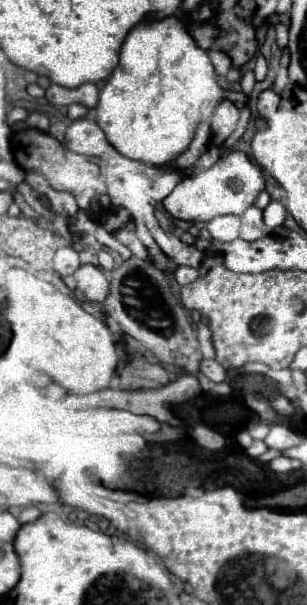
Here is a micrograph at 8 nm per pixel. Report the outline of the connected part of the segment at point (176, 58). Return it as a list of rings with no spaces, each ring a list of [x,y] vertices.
[[[180,17],[146,19],[136,25],[120,49],[120,63],[108,77],[96,105],[96,123],[124,157],[166,165],[188,149],[198,125],[208,121],[222,99],[244,105],[248,97],[224,91],[216,83],[208,51],[198,47]]]

